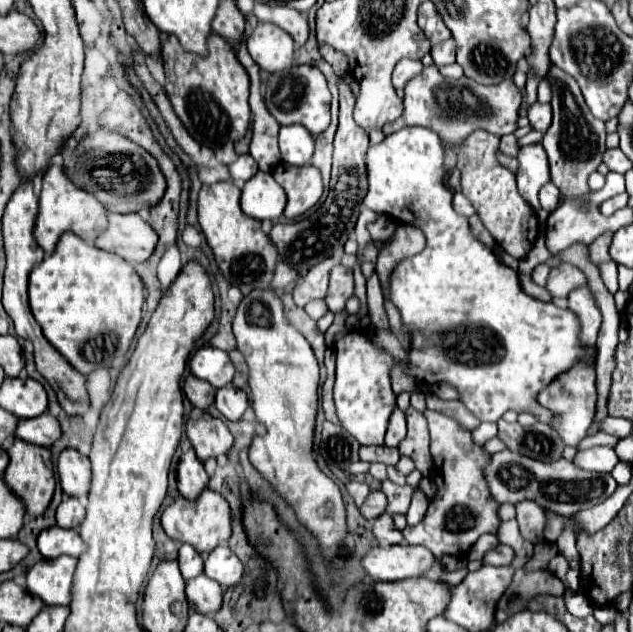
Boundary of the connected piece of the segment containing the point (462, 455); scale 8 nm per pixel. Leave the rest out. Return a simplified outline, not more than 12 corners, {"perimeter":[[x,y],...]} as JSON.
{"perimeter":[[426,409],[432,481],[410,545],[464,557],[502,523],[470,431]]}

